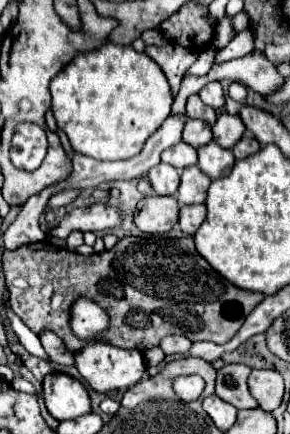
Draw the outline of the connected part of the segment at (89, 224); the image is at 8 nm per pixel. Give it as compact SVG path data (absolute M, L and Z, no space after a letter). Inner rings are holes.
M99 203L99 205L91 205L91 207L71 211L69 215L65 215L65 219L55 229L49 231L49 235L65 239L71 231L83 231L83 233L85 231L93 231L93 233L103 231L103 229L109 227L107 215L111 219L111 229L119 227L121 211L117 207L111 207L111 205L107 205L107 209L105 209L105 205Z

